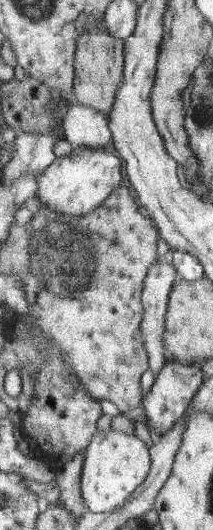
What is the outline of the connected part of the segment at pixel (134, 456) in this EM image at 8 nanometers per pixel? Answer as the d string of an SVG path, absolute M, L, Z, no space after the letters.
M108 429L99 431L87 447L81 492L88 511L111 512L124 506L132 493L142 486L152 469L151 447L136 434Z

